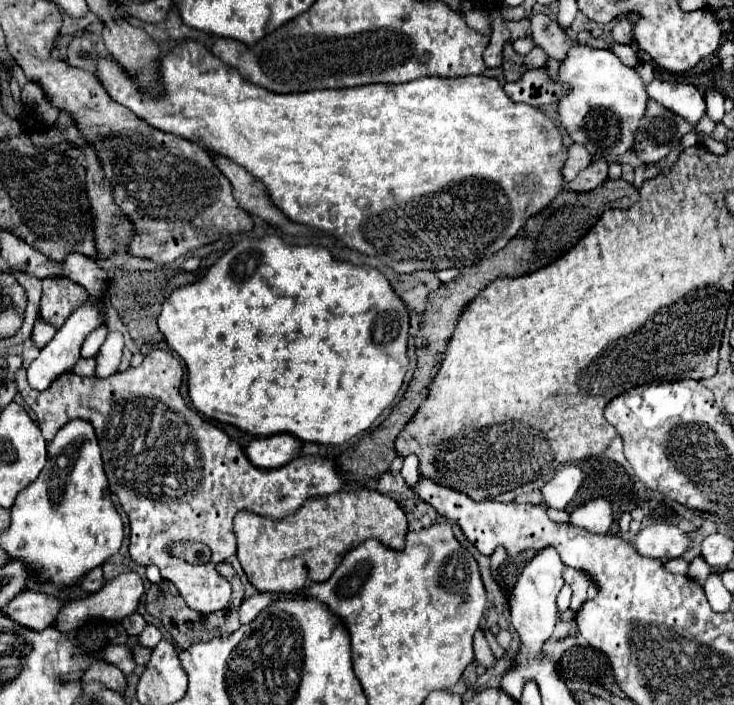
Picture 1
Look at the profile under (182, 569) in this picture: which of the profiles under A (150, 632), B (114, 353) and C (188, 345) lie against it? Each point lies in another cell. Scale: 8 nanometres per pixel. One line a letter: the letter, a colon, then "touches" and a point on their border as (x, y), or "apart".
A: apart
B: touches (106, 376)
C: touches (198, 412)

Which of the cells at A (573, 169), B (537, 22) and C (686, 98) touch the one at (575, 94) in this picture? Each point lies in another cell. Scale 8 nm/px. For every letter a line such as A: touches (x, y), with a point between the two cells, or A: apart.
A: touches (586, 149)
B: touches (568, 52)
C: touches (646, 91)

